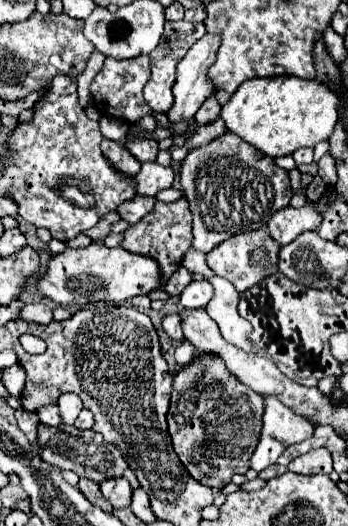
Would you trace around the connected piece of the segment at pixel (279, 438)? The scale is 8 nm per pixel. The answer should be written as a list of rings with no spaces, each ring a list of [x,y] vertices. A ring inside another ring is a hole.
[[[263,395],[263,403],[265,415],[261,439],[251,457],[251,469],[255,471],[267,469],[289,445],[301,443],[313,435],[313,425],[285,407],[277,397]]]

